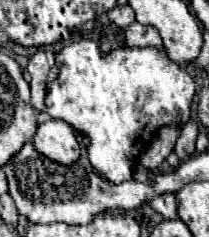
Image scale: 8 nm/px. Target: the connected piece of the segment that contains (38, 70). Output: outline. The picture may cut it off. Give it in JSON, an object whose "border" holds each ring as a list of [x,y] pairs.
{"border":[[[38,49],[36,55],[30,57],[30,63],[26,67],[32,87],[32,107],[38,111],[44,111],[44,93],[50,70],[55,66],[55,55],[50,51]]]}

